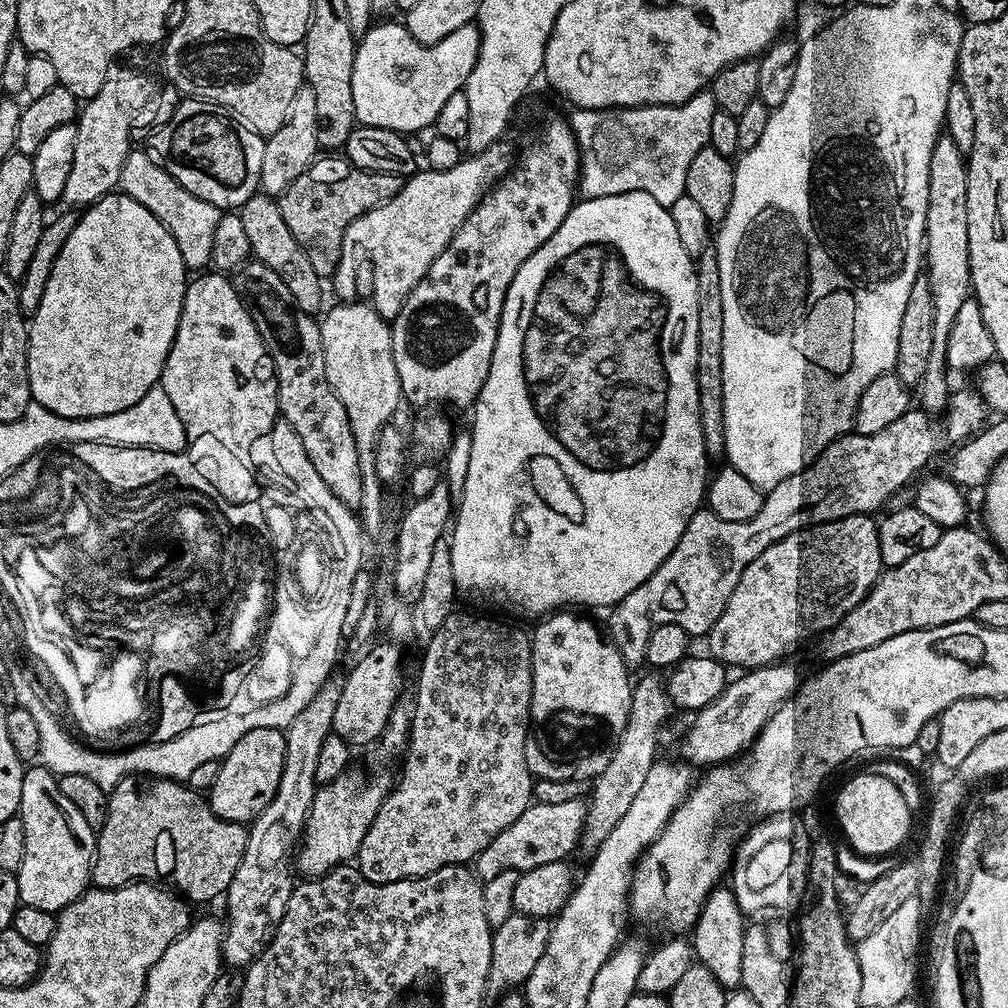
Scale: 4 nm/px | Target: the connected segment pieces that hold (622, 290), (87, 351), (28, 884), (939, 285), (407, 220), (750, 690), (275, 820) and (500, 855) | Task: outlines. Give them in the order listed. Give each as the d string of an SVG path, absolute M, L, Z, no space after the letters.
M628 192L612 197L594 197L592 199L581 199L572 205L570 214L550 234L550 238L514 274L514 282L510 282L510 290L506 290L506 302L502 306L502 318L500 319L500 329L498 330L498 342L494 346L494 354L490 362L490 374L482 386L482 390L476 396L474 411L472 416L472 445L468 448L468 469L464 472L464 493L459 493L458 507L454 512L454 523L450 528L450 539L452 541L452 557L454 558L454 582L456 583L457 593L469 596L476 604L485 604L485 609L495 610L508 618L521 616L524 620L539 621L541 618L557 611L567 609L569 606L580 606L585 604L588 608L611 609L612 605L618 603L630 590L638 590L662 566L664 559L678 546L678 538L682 538L682 530L690 522L694 513L701 511L702 505L706 500L706 489L710 479L708 463L710 457L704 451L704 435L700 425L700 415L698 414L698 386L696 385L696 363L698 362L698 282L696 281L696 266L693 257L682 250L682 241L678 239L678 230L674 227L674 218L669 209L663 208L648 193Z
M109 194L88 205L79 213L74 230L70 230L70 238L66 238L66 246L62 246L58 262L54 262L54 270L50 270L50 282L46 282L46 294L42 294L42 303L28 324L28 377L33 401L67 420L85 420L114 414L137 404L150 389L160 383L164 363L178 330L184 290L189 283L190 276L184 267L178 242L174 242L170 230L166 230L166 226L162 226L162 222L158 222L158 218L154 218L154 214L142 206L142 202L134 202L134 198L123 194Z
M32 766L25 771L18 815L22 822L22 830L26 830L26 854L22 854L22 866L15 873L20 904L38 906L38 910L58 914L90 887L97 833L90 826L86 826L86 818L82 818L81 812L74 807L74 802L62 795L56 773L43 766Z
M942 134L934 142L934 150L930 154L930 182L928 183L928 209L926 210L926 226L924 227L924 259L923 267L930 282L930 295L934 298L934 344L930 349L930 366L926 366L926 374L922 374L918 385L918 404L929 414L943 413L948 407L950 387L946 371L946 342L950 334L950 326L954 326L954 318L958 318L958 309L962 302L972 296L972 279L970 278L970 229L966 226L966 186L968 185L968 162L966 153L958 150L954 138Z
M501 142L492 144L486 150L469 155L467 158L461 158L458 166L453 166L451 170L441 172L420 170L407 177L402 190L398 190L398 194L394 194L394 198L390 198L390 202L362 214L346 230L340 261L330 277L331 291L333 288L340 295L337 297L344 302L352 302L357 299L356 275L360 272L360 256L365 256L372 263L370 303L385 320L389 322L395 320L396 315L402 310L410 290L414 290L414 286L418 286L418 282L422 282L422 278L430 270L434 258L438 258L438 254L442 254L442 250L446 250L446 246L452 241L454 234L462 226L462 222L466 222L468 215L476 208L477 202L487 194L492 185L509 171L513 160L514 152L512 156L511 146L508 145L508 142Z
M777 662L766 668L749 668L733 679L702 711L695 713L692 725L684 736L683 759L689 765L715 766L739 757L751 747L757 734L772 715L792 697L802 683L802 675L792 664Z
M329 678L310 700L306 710L302 710L302 714L298 714L298 718L294 718L294 722L290 722L284 732L286 762L282 766L278 790L274 798L270 798L266 810L262 810L251 821L242 862L238 862L238 870L234 870L234 878L230 878L226 893L228 920L224 924L220 955L229 969L247 969L253 960L260 957L265 944L276 933L278 922L282 922L282 914L286 914L286 906L294 887L294 857L298 851L300 835L304 833L304 820L312 809L312 799L318 787L318 754L322 750L322 742L333 735L334 710L338 710L341 694L341 681Z
M580 798L551 806L535 802L529 804L518 822L506 826L506 830L502 830L502 834L498 834L490 842L490 846L486 846L486 850L476 855L476 875L481 881L485 881L502 874L502 870L529 872L538 866L546 866L546 862L558 862L571 857L571 852L577 851L587 813L587 803Z

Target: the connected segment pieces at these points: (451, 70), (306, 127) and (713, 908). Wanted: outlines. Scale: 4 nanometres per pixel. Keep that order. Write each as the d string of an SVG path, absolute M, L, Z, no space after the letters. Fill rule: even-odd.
M376 22L367 34L359 37L354 58L354 110L356 119L366 126L382 126L401 134L420 132L423 128L431 129L435 125L442 105L449 100L450 94L461 91L464 83L470 78L470 70L478 62L480 49L480 30L475 23L462 26L446 38L433 44L420 44L414 34L403 23Z
M307 86L298 90L294 102L290 104L290 114L274 134L264 142L259 191L265 196L279 198L288 187L317 159L321 151L320 131L318 130L318 109L314 90ZM317 151L317 152L316 152Z
M728 886L713 888L707 902L702 906L700 917L696 920L696 927L690 933L690 943L695 959L726 990L740 988L742 978L742 938L746 927L746 913L740 909L740 903L736 901L736 893Z

